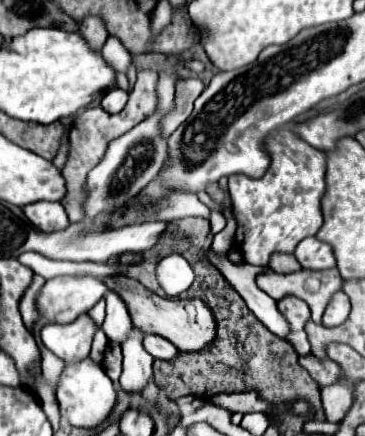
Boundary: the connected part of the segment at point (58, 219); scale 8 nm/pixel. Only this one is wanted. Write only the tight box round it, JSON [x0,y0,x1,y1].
[24,201,70,233]

